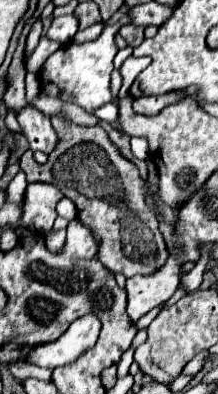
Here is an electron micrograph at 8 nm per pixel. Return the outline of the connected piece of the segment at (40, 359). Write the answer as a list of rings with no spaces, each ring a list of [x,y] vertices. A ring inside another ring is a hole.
[[[94,313],[82,315],[68,327],[68,331],[58,341],[38,345],[38,349],[34,349],[32,363],[48,369],[68,365],[78,355],[96,345],[98,333],[100,333],[100,319]]]

